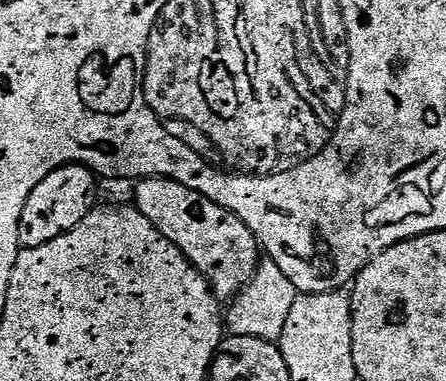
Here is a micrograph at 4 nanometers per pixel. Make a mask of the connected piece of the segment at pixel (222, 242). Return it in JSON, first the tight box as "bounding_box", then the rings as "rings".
{"bounding_box":[134,176,261,302],"rings":[[[148,176],[134,185],[134,207],[149,218],[160,232],[211,285],[211,292],[220,302],[231,302],[254,278],[261,261],[259,239],[225,206],[205,198],[197,190],[189,190],[169,176]]]}

